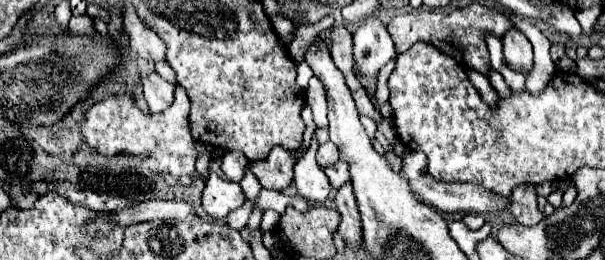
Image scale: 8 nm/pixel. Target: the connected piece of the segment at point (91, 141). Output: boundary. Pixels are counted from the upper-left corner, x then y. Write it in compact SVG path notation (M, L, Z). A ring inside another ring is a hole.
M176 86L174 92L174 102L172 106L162 112L162 114L144 114L136 100L132 98L130 92L110 92L104 100L92 104L86 112L84 112L84 118L80 122L80 134L84 138L84 142L98 150L102 156L118 156L118 154L128 154L128 156L138 156L138 158L152 158L158 162L158 168L162 174L168 174L176 184L182 184L182 186L190 186L192 184L192 178L196 174L196 160L202 152L210 152L210 158L214 158L214 148L212 146L204 146L204 144L198 144L192 140L192 136L188 134L188 126L186 126L186 118L188 118L188 112L190 112L190 102L188 102L188 95L184 88Z

